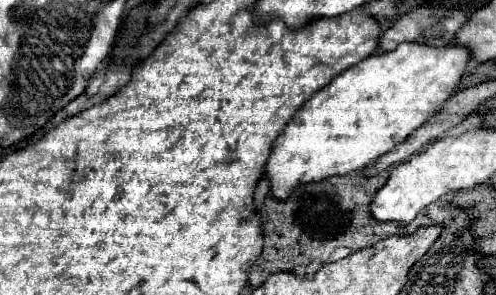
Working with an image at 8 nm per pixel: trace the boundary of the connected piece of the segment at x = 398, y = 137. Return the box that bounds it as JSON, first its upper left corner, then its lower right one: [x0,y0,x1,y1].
[263,44,469,202]

